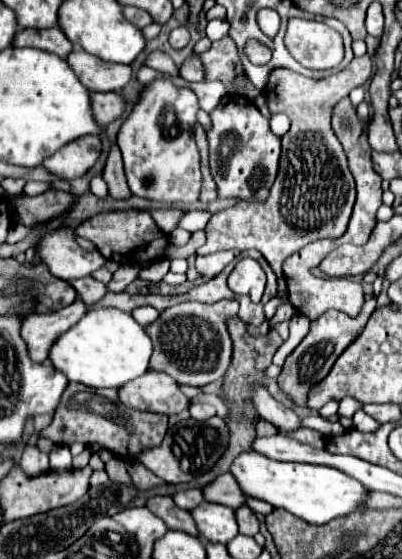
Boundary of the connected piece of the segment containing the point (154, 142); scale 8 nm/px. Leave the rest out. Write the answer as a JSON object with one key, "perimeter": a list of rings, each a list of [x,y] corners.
{"perimeter":[[[166,79],[146,85],[140,101],[118,133],[118,147],[132,195],[164,205],[192,205],[200,197],[202,171],[200,153],[194,141],[200,103],[192,89],[176,87]]]}

